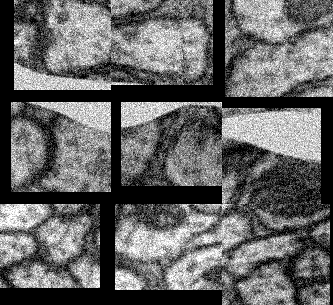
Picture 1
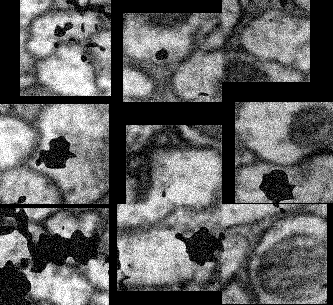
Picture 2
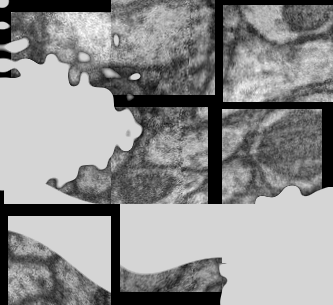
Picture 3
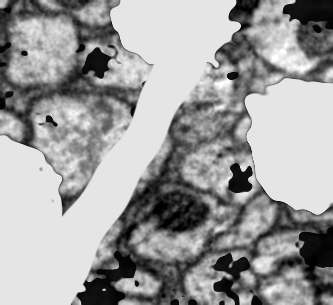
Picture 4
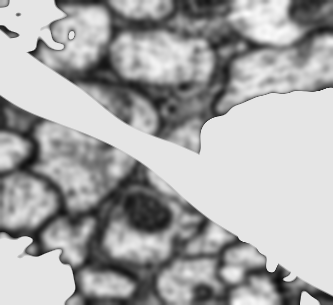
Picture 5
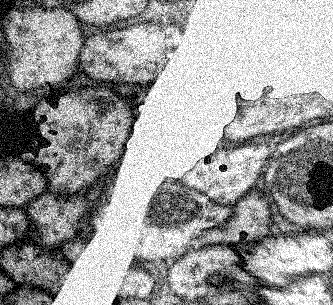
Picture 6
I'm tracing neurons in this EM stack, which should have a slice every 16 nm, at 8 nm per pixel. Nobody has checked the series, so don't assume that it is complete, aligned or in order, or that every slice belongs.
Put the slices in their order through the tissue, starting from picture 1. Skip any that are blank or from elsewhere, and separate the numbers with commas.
1, 6, 3, 4, 5, 2

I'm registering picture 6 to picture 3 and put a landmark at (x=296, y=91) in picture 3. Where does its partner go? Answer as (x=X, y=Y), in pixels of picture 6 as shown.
(x=306, y=123)

